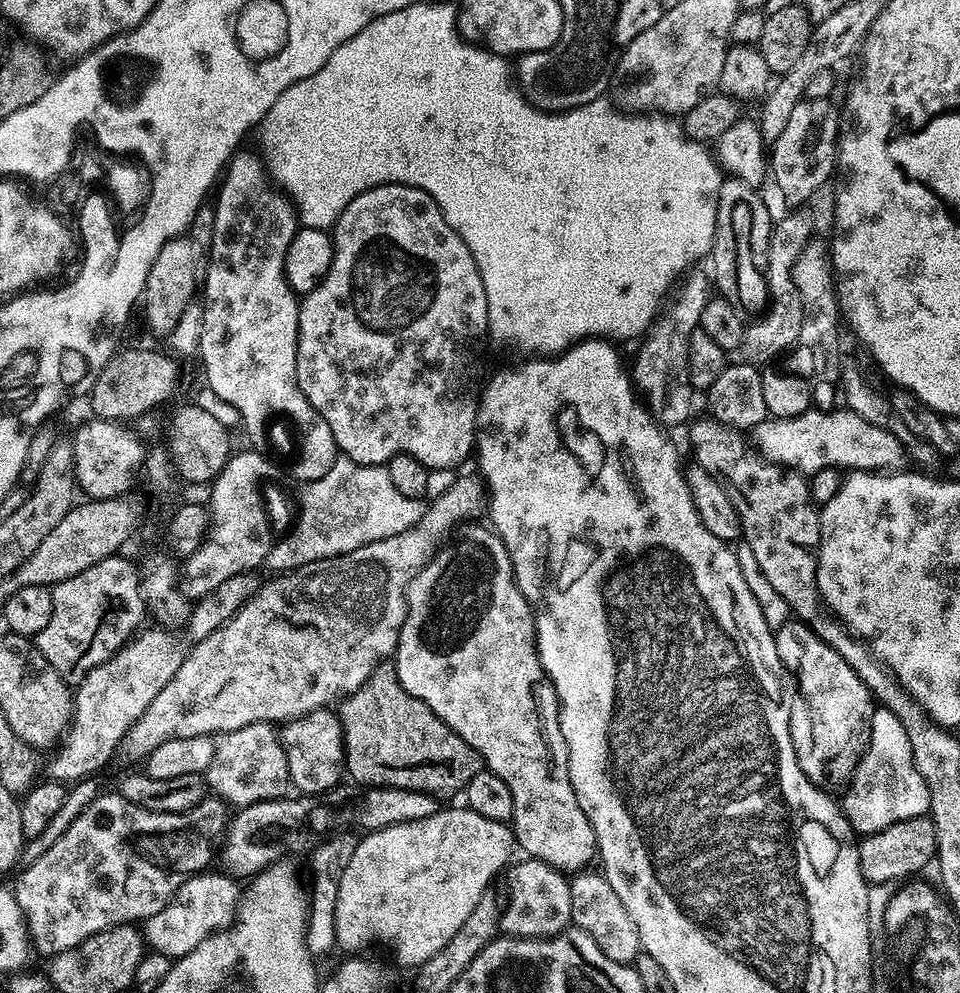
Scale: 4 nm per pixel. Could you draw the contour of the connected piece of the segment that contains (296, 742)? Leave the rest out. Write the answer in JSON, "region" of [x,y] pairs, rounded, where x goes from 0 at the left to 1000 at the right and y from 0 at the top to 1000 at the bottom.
{"region":[[[349,716],[320,717],[301,725],[294,733],[294,748],[300,764],[300,784],[303,793],[313,800],[342,798],[354,785],[358,772],[358,733]]]}

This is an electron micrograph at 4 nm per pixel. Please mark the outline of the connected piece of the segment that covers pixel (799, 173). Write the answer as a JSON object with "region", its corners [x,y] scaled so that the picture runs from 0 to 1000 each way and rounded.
{"region":[[[841,99],[831,103],[827,107],[823,119],[819,122],[819,127],[810,139],[803,142],[802,145],[802,179],[810,183],[810,191],[815,191],[815,199],[818,206],[838,207],[843,203],[842,200],[861,183],[866,182],[869,177],[871,164],[871,150],[873,148],[873,138],[875,136],[876,118],[871,118],[871,109],[867,106],[866,100],[861,101],[843,101]]]}

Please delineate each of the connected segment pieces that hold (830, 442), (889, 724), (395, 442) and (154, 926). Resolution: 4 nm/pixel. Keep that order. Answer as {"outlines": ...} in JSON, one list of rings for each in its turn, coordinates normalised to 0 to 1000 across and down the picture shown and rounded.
{"outlines":[[[[843,413],[831,417],[831,421],[810,421],[795,423],[785,433],[785,445],[800,463],[816,467],[819,471],[828,471],[830,475],[845,477],[857,471],[876,473],[938,473],[943,470],[944,456],[942,450],[916,427],[907,427],[902,421],[882,413],[854,415]]],[[[914,712],[908,719],[908,734],[904,753],[898,759],[877,809],[877,821],[883,826],[889,839],[914,838],[931,828],[947,826],[967,818],[967,793],[952,771],[948,743],[940,727],[927,715]]],[[[395,185],[393,189],[386,189],[377,195],[373,195],[373,199],[366,201],[360,207],[360,211],[356,211],[356,216],[350,222],[345,239],[348,260],[344,264],[344,272],[340,276],[340,280],[335,280],[333,287],[326,292],[326,294],[320,295],[320,297],[311,303],[313,323],[310,324],[310,340],[308,341],[308,388],[313,390],[317,400],[325,406],[327,413],[331,413],[331,417],[335,417],[335,421],[340,421],[340,429],[344,429],[344,437],[348,437],[348,445],[350,446],[351,452],[353,452],[361,462],[373,465],[374,467],[395,467],[400,469],[415,457],[423,457],[424,459],[435,461],[435,465],[443,467],[447,473],[474,472],[476,470],[474,467],[481,466],[486,459],[489,462],[494,455],[494,448],[496,445],[496,413],[502,394],[500,370],[504,367],[504,341],[509,341],[510,338],[508,333],[506,292],[502,288],[502,276],[498,272],[498,268],[494,264],[494,260],[490,256],[485,244],[481,244],[481,240],[471,231],[469,224],[465,224],[460,211],[454,206],[452,199],[448,199],[448,195],[444,195],[438,189],[423,187],[422,185]]],[[[221,877],[199,882],[173,913],[149,927],[150,946],[157,958],[186,965],[198,961],[198,957],[205,955],[222,939],[232,939],[233,936],[241,934],[252,909],[252,899],[250,900],[250,894],[246,891],[249,889],[236,880]]]]}

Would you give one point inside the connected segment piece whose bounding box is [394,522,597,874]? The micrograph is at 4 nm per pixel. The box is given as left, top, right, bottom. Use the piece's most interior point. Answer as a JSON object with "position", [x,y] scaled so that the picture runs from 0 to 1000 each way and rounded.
{"position":[486,653]}

